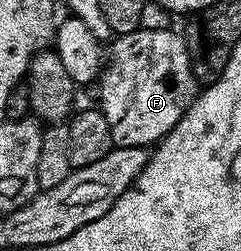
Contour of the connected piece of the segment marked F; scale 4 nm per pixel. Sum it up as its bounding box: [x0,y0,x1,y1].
[98,28,198,148]

